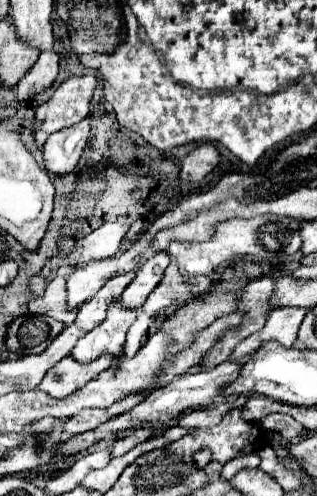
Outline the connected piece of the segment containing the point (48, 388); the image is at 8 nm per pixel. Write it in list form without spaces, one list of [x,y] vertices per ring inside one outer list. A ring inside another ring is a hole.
[[[66,356],[64,360],[60,360],[60,364],[46,372],[44,380],[38,384],[38,390],[46,392],[56,400],[62,400],[78,392],[82,386],[86,386],[110,366],[112,356],[100,356],[100,360],[94,360],[92,364],[76,364],[70,356]]]

